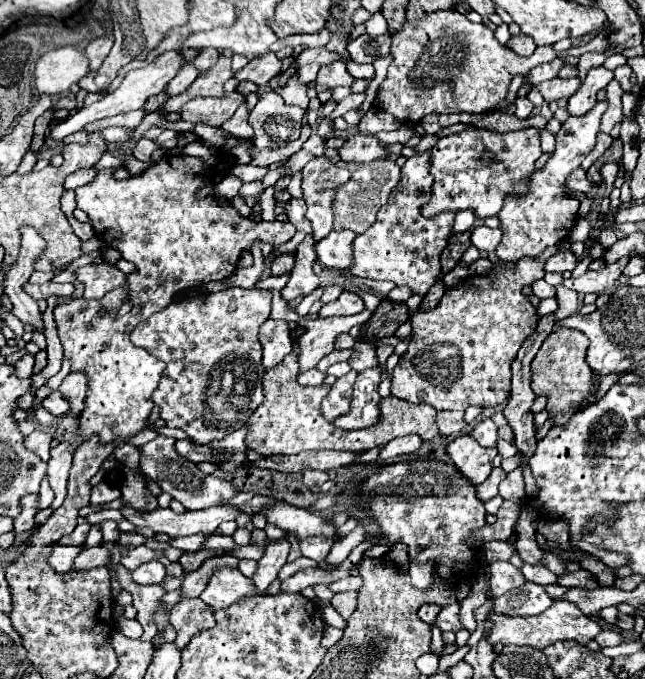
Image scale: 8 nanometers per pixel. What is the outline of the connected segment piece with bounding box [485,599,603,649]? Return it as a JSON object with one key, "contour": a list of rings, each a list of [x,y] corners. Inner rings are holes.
{"contour":[[[557,599],[539,617],[505,617],[505,615],[497,615],[497,613],[489,611],[487,621],[493,623],[493,629],[485,635],[485,639],[491,645],[497,645],[497,643],[501,643],[501,645],[529,645],[533,649],[543,649],[547,645],[553,645],[555,641],[561,641],[561,639],[573,639],[581,645],[587,645],[591,639],[595,639],[597,633],[603,631],[603,627],[595,619],[583,615],[583,611],[567,599]]]}

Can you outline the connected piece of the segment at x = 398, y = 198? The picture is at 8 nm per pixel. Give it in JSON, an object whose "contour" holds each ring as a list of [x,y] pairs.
{"contour":[[[423,151],[407,159],[401,167],[401,181],[389,195],[389,201],[379,209],[377,221],[353,241],[353,265],[349,269],[353,275],[393,281],[397,287],[407,285],[413,295],[425,295],[429,291],[439,277],[439,257],[447,247],[455,223],[455,213],[437,213],[437,217],[425,217],[421,213],[423,203],[429,203],[431,187],[429,151]]]}

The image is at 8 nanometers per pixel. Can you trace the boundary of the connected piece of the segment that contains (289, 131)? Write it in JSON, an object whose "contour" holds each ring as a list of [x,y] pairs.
{"contour":[[[275,91],[261,93],[255,109],[249,113],[249,123],[255,129],[255,147],[277,149],[295,141],[301,133],[303,115],[303,109],[287,105]]]}

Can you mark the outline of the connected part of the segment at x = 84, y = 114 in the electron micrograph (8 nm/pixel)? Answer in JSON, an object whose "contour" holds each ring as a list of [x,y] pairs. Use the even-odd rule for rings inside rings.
{"contour":[[[169,51],[169,53],[159,55],[155,61],[147,63],[145,67],[129,71],[129,73],[125,75],[125,79],[121,81],[121,85],[119,85],[113,93],[105,93],[105,97],[103,97],[101,101],[97,101],[97,103],[93,103],[93,105],[87,105],[87,107],[83,107],[81,111],[75,111],[75,113],[69,115],[65,121],[59,121],[59,123],[51,129],[49,137],[51,137],[53,141],[63,141],[67,135],[71,135],[71,133],[75,133],[75,131],[81,131],[87,123],[93,123],[93,121],[99,121],[99,119],[105,119],[105,117],[111,117],[111,115],[119,115],[119,113],[129,113],[129,111],[141,109],[143,103],[145,103],[151,95],[159,95],[159,93],[167,87],[167,83],[177,75],[177,71],[181,69],[181,65],[185,65],[185,63],[187,63],[187,61],[185,61],[185,57],[183,57],[181,53]]]}

